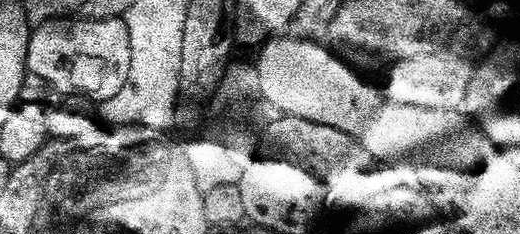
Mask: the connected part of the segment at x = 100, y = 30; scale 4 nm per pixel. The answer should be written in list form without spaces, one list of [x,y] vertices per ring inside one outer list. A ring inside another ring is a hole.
[[[53,16],[44,18],[29,29],[24,53],[24,73],[30,80],[50,88],[57,100],[82,100],[93,108],[110,104],[126,84],[130,72],[130,36],[126,36],[123,18],[86,18],[83,16]]]

